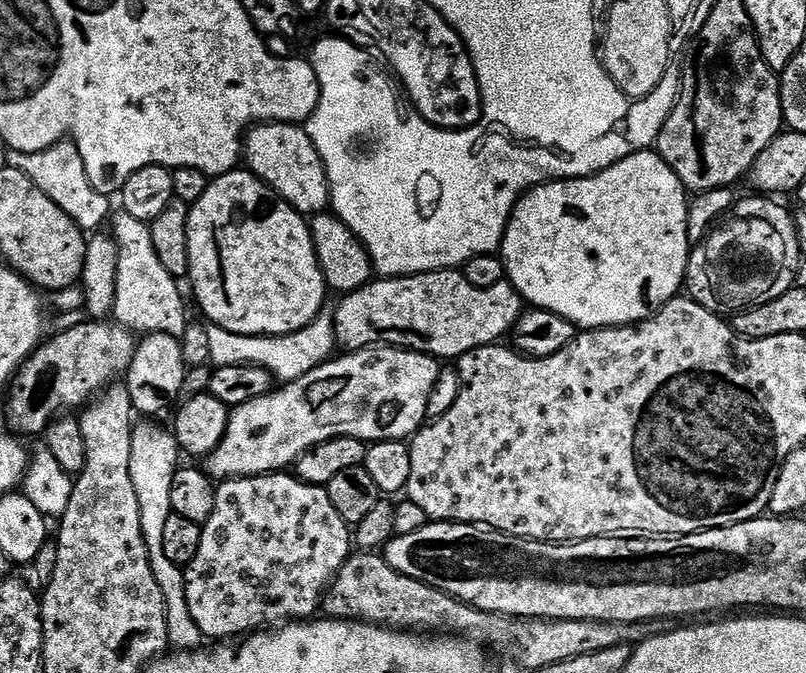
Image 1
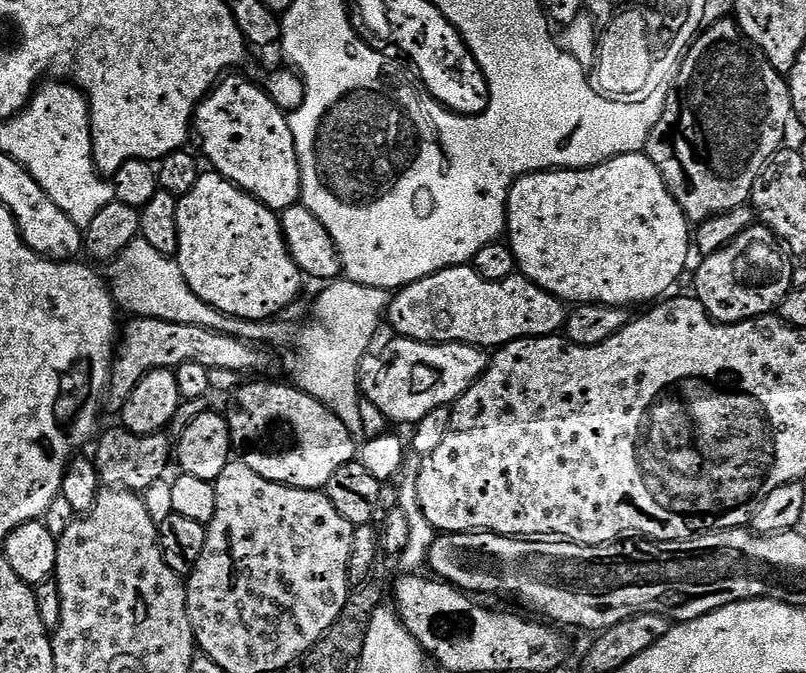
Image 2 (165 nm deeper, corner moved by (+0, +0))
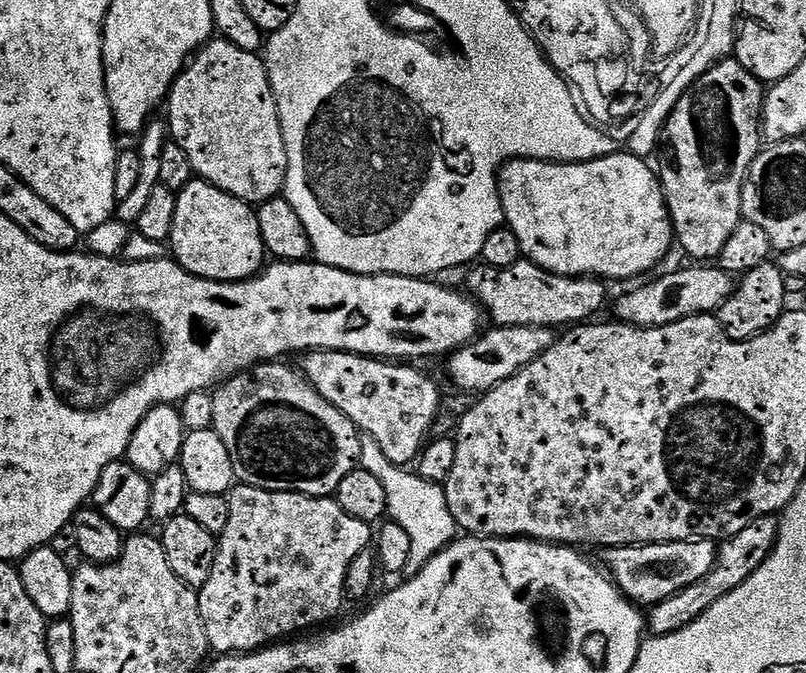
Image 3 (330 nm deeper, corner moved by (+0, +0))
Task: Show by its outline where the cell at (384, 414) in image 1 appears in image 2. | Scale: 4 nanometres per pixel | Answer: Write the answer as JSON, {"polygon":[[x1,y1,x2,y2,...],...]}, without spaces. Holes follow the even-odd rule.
{"polygon":[[392,338,388,349,381,356,369,354,360,363,360,391,363,399,368,400,388,420,396,424,415,426,430,410,447,408,456,403,458,397,466,394,470,386,488,368,489,353,473,344,423,344,417,340]]}

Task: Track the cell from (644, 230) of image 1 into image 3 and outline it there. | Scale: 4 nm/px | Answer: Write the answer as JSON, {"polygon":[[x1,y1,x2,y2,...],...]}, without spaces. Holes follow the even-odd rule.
{"polygon":[[627,150,613,152,607,156,600,156,597,160,583,162,549,162,547,160,509,160,498,173,500,186,500,201,504,211,504,224,514,234,518,234,521,253,538,267,556,276,594,276,605,282,612,280,632,280,635,276,647,277,651,268,656,268,664,260,664,255,674,248,674,233,672,218,668,214,668,203,664,200,664,191,660,185,659,175,647,164,647,159,633,156]]}

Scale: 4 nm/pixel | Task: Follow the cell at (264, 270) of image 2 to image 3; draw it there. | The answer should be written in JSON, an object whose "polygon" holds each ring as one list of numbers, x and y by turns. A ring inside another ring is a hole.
{"polygon":[[199,178,192,179,176,197,170,252,190,274,222,282,249,280,266,264,256,208]]}

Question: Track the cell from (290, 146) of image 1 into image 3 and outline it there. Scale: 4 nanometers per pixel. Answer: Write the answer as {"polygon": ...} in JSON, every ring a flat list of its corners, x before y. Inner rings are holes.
{"polygon":[[209,40,173,82,166,101,167,108,166,119,171,139,182,146,182,150,186,150,186,158,190,158,193,173,199,179,253,206,264,204,283,193,288,155,268,68,257,53,238,50,238,46,228,40]]}

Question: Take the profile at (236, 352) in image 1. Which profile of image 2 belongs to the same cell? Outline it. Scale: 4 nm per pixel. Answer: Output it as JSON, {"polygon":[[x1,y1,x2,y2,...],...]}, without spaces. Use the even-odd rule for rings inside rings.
{"polygon":[[137,237,134,242,130,244,122,252,118,259,111,261,111,264,107,267,108,276,106,275,106,280,109,285,109,291,112,294,113,303,124,313,128,312,127,315,133,317,150,317,158,318,160,321,168,322,178,322,180,325,202,325,204,329,212,329,215,332,220,332,238,338,239,340,251,340,253,344,261,344,263,346,275,346,274,344,285,344,286,347,292,351,292,372,296,375,296,380,294,380,295,387,299,388,300,391,310,394,316,400,321,400,327,408,332,411,332,413,339,418,340,421,346,426,346,430,350,430,350,434,354,437,360,438,365,435,364,432,364,412,360,409,360,404,362,405,362,393,360,391,360,363,364,361,365,356,369,355,373,351,372,348,372,339,376,336,376,331,379,330,380,324,382,328,382,321,385,319,388,303,391,302,393,293,386,288,375,288,374,286,362,286,358,282,349,280,347,278,341,278,339,280,334,280,323,285,324,288,316,296,316,301,312,304,312,317,309,318,305,324,300,324,297,328,292,328,287,332,284,328,279,328,276,325,276,322,261,322,258,320,244,320,238,319,236,316,226,315,224,312,218,311,216,308,212,308,209,304,202,302,200,298,193,291,189,290,189,284,186,282,185,275,182,274,181,266,175,261,173,257,164,256,158,253,158,250,155,250,148,242]]}

